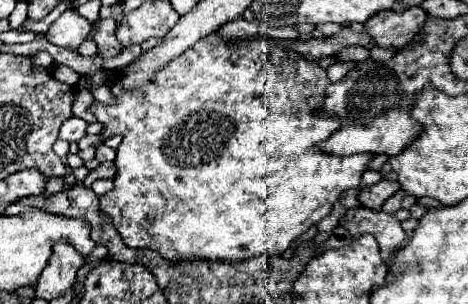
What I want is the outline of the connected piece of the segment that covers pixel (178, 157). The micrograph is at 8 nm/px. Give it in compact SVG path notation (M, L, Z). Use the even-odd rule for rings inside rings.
M212 32L198 40L190 50L182 52L178 58L168 62L164 68L160 68L152 82L140 88L126 88L122 82L108 84L112 90L112 96L116 98L114 104L102 104L98 100L92 102L88 108L100 124L104 124L104 130L100 132L102 142L108 138L120 134L122 142L116 150L116 176L114 176L114 190L100 196L100 208L112 218L112 224L116 226L118 234L122 236L124 244L130 248L150 248L158 252L168 262L182 262L182 260L212 260L212 262L242 262L252 256L282 256L290 242L304 234L310 226L318 224L334 206L340 192L348 188L356 188L360 184L360 174L366 170L366 164L370 162L372 154L356 154L356 156L328 156L320 154L316 150L316 144L326 140L332 132L340 128L340 120L326 118L322 112L324 102L324 90L328 86L326 70L312 60L300 58L294 50L286 50L282 46L276 46L268 42L266 38L224 38L218 32Z

